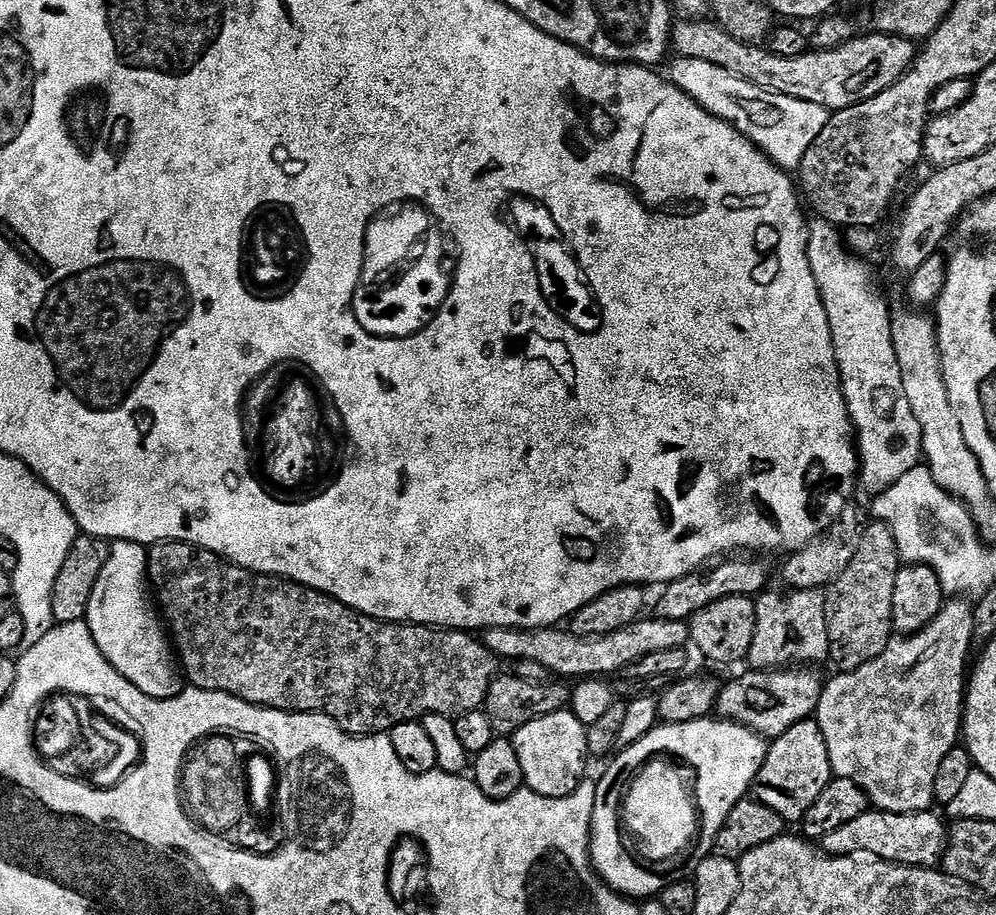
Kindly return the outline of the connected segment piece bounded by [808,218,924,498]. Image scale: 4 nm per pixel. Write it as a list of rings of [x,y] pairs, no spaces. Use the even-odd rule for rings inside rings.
[[[813,219],[808,226],[808,257],[810,270],[814,270],[814,282],[822,294],[826,306],[826,318],[830,318],[830,334],[834,342],[834,354],[840,367],[840,385],[846,398],[848,412],[852,415],[854,439],[858,445],[858,484],[868,498],[875,498],[890,490],[898,478],[910,474],[910,470],[921,467],[924,447],[922,426],[910,410],[906,390],[902,390],[902,370],[894,354],[892,341],[892,312],[880,297],[872,281],[869,261],[861,258],[848,247],[841,229],[828,220]]]

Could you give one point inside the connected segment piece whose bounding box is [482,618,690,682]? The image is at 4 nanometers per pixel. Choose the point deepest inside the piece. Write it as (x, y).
(563, 653)

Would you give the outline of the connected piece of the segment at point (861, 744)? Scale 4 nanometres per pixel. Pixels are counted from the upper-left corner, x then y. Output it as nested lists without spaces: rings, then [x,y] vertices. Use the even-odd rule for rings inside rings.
[[[952,598],[945,603],[944,609],[936,615],[935,620],[924,627],[924,631],[916,632],[912,636],[901,636],[888,641],[888,648],[878,654],[866,666],[858,666],[853,672],[840,672],[831,681],[825,683],[824,693],[816,707],[814,719],[826,738],[826,750],[830,750],[830,766],[833,777],[850,778],[850,782],[858,782],[868,796],[871,807],[881,812],[926,812],[934,804],[934,777],[938,775],[938,765],[942,758],[950,754],[952,748],[957,747],[962,736],[962,721],[964,719],[964,701],[966,699],[966,669],[968,664],[968,647],[973,647],[974,622],[976,614],[971,603],[960,598]]]

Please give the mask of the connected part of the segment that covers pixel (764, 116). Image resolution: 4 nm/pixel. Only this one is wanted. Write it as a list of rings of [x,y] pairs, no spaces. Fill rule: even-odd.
[[[676,56],[671,60],[673,61],[668,78],[672,84],[683,90],[707,112],[714,113],[720,120],[735,126],[743,136],[762,149],[773,164],[785,171],[799,169],[806,151],[831,119],[831,113],[826,107],[790,98],[789,95],[762,90],[761,87],[730,74],[728,70],[714,66],[712,62],[685,56]]]

